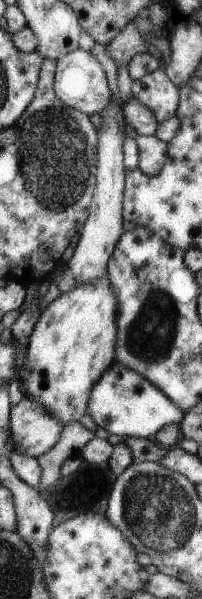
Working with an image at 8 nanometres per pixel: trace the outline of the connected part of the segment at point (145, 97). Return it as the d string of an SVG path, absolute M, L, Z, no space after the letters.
M162 67L142 76L139 80L132 80L130 89L131 95L153 113L157 122L163 122L175 115L175 109L179 105L179 88L170 81L166 73L162 71Z

